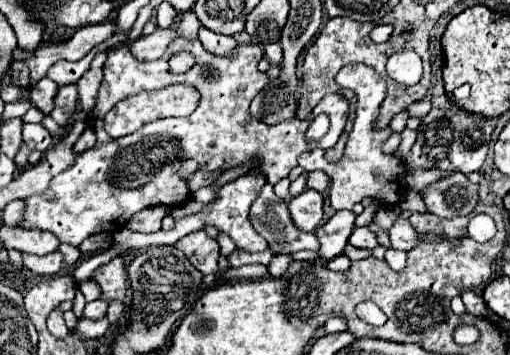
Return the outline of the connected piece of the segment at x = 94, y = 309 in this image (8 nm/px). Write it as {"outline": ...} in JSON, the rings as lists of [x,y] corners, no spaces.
{"outline":[[[102,299],[90,301],[90,303],[86,303],[86,307],[84,307],[84,317],[86,317],[86,319],[92,319],[92,321],[102,319],[102,317],[106,315],[106,309],[108,309],[106,301],[102,301]]]}

